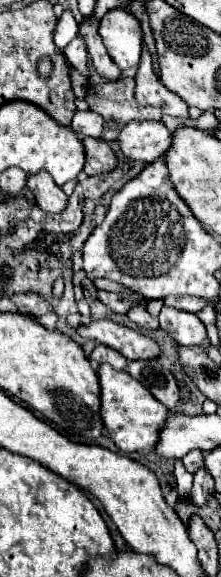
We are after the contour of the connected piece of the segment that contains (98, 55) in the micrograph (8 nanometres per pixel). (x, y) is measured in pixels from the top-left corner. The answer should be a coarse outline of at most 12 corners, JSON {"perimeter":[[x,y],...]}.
{"perimeter":[[94,20],[80,22],[96,72],[120,80],[122,70],[110,60]]}

